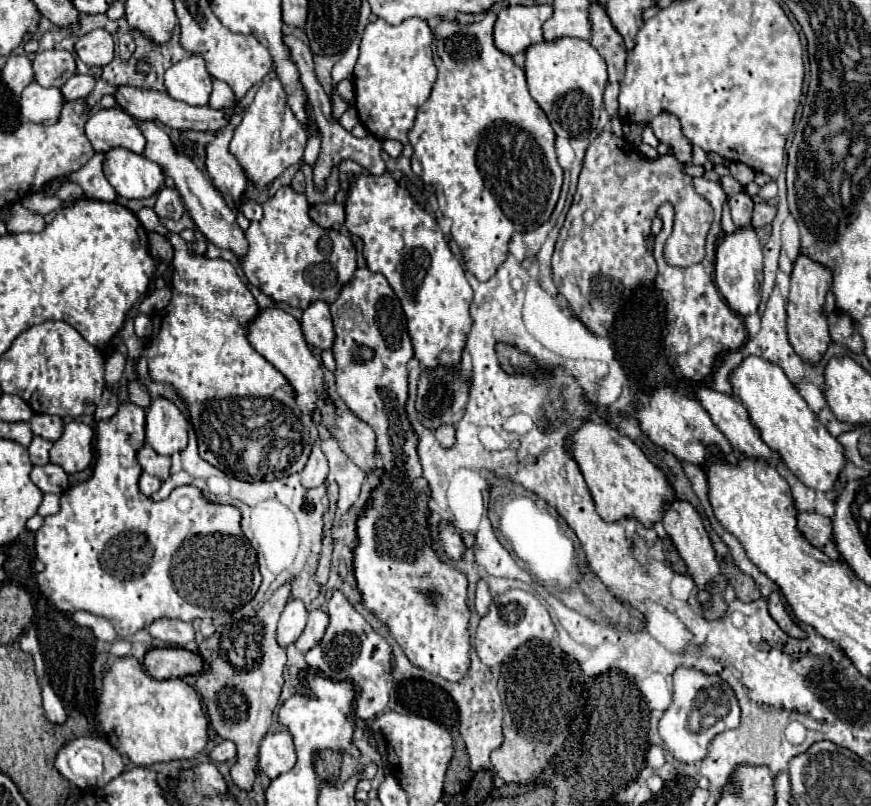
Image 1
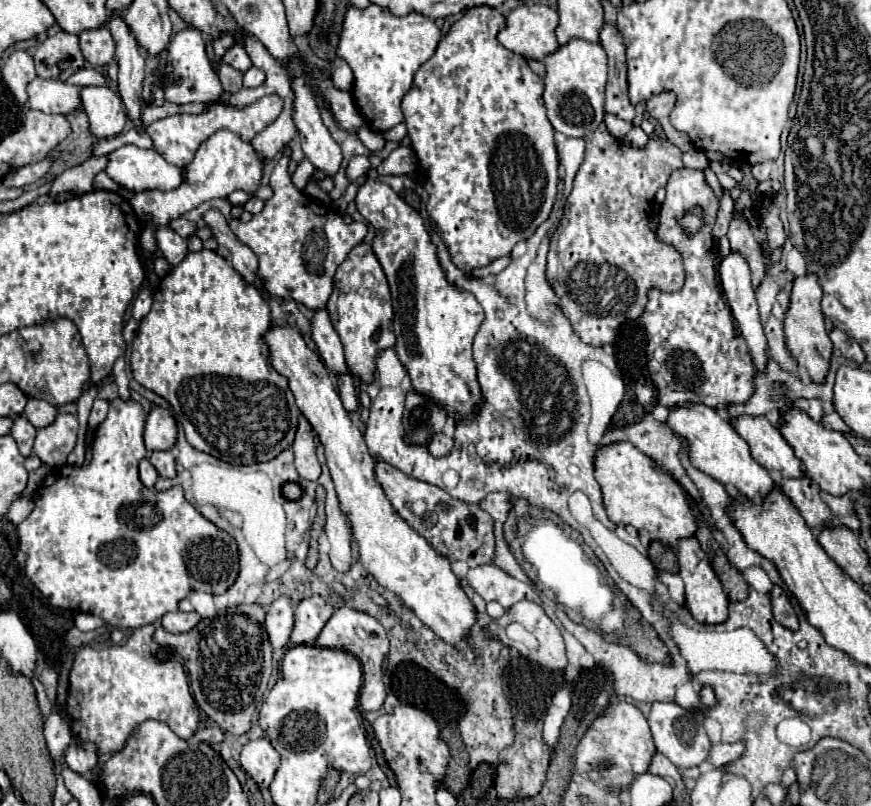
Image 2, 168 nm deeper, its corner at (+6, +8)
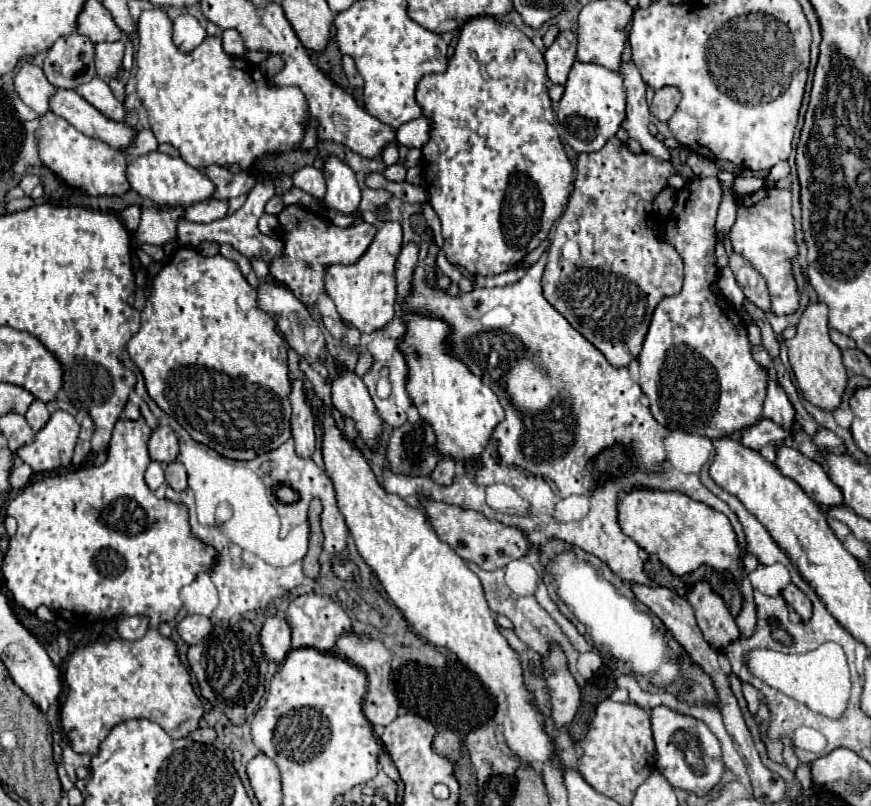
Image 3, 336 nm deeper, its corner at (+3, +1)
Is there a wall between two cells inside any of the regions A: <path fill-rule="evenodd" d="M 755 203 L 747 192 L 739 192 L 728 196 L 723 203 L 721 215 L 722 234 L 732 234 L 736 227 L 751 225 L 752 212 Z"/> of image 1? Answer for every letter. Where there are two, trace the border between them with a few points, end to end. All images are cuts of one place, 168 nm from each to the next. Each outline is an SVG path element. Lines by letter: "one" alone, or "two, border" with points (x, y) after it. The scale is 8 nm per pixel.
A: two, border (727, 199), (731, 220), (736, 226)

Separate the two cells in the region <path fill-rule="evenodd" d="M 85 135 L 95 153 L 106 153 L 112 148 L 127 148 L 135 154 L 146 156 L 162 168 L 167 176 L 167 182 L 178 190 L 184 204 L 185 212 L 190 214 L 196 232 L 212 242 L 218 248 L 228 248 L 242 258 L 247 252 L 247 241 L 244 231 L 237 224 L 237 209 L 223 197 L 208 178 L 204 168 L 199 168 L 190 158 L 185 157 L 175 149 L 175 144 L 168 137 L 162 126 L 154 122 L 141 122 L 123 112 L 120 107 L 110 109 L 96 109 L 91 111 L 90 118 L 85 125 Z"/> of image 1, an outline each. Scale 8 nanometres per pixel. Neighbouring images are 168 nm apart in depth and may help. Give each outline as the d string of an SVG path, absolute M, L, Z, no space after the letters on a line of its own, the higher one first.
M120 107L91 111L85 125L85 135L95 153L106 153L112 148L127 148L143 155L146 138L139 121Z
M141 122L140 130L146 138L146 147L143 156L146 156L151 162L155 162L162 168L167 176L167 182L173 188L178 190L184 204L185 212L190 214L194 224L196 224L196 232L203 235L205 239L212 242L218 248L228 248L242 258L247 252L247 241L244 237L244 231L237 224L237 209L223 197L216 187L208 178L204 168L199 168L190 158L185 157L175 149L175 144L168 137L162 126L154 122Z

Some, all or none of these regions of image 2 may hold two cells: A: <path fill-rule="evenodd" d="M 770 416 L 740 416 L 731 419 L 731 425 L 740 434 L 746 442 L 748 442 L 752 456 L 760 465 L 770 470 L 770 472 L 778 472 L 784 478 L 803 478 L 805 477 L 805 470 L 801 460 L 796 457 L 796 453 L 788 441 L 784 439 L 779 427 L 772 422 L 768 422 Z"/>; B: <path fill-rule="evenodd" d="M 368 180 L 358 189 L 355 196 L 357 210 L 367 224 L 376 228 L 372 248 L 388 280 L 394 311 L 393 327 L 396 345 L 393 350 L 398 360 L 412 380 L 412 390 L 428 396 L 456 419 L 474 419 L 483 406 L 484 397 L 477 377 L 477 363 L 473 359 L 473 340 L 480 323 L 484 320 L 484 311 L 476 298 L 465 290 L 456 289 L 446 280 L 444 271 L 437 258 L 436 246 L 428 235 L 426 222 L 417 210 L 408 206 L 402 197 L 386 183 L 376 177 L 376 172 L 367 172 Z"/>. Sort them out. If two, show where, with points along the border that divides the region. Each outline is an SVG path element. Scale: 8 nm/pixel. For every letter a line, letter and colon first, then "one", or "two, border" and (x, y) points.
A: one
B: one

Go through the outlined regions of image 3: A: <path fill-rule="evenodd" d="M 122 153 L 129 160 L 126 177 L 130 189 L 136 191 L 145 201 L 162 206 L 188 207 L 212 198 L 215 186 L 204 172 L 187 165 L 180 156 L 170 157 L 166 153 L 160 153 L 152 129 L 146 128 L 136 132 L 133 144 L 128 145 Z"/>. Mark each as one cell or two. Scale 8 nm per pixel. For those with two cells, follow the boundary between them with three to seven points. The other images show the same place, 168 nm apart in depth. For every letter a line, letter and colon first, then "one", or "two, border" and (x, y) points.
A: two, border (157, 150), (134, 156), (129, 161)

